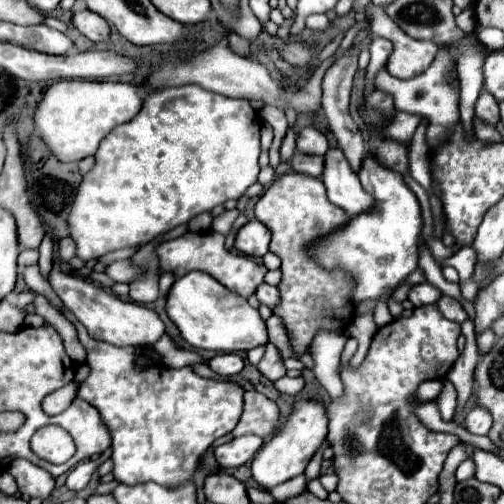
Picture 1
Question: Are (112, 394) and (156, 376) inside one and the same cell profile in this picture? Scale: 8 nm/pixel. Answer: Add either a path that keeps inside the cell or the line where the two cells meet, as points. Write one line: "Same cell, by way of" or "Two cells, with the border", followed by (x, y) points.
Same cell, by way of (132, 406)

